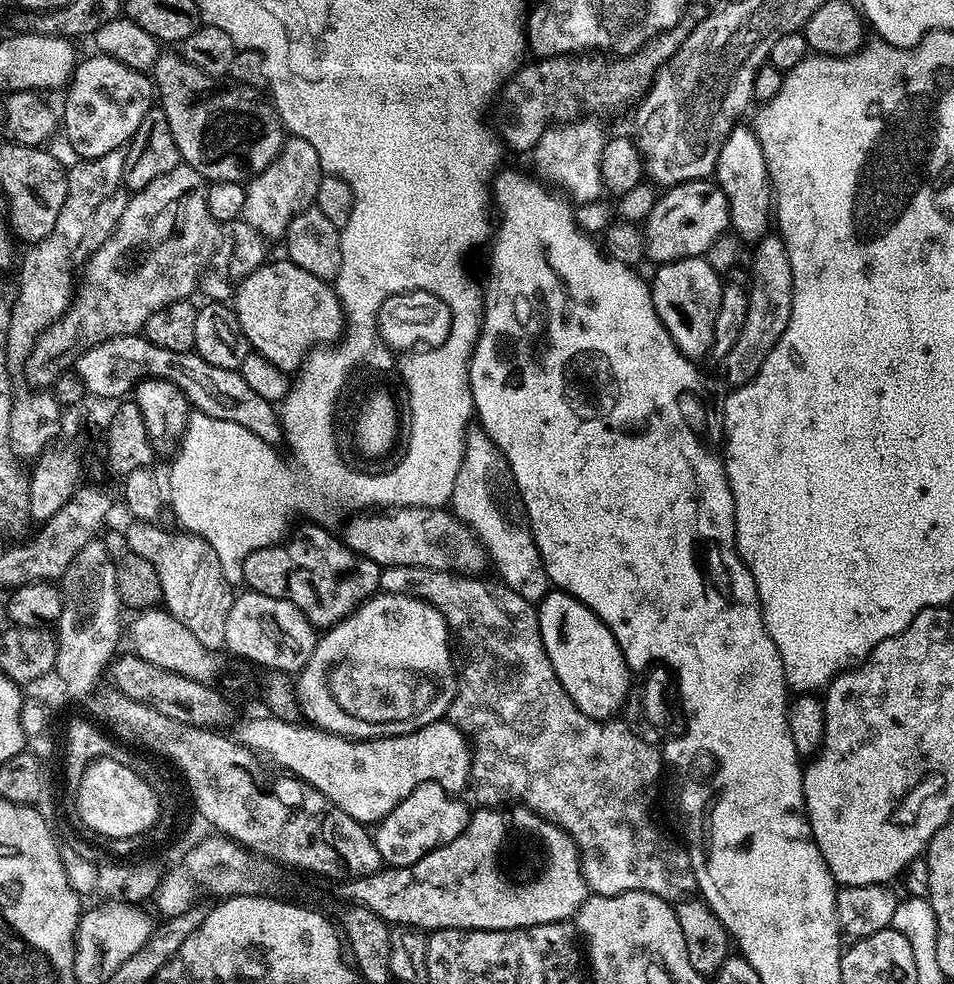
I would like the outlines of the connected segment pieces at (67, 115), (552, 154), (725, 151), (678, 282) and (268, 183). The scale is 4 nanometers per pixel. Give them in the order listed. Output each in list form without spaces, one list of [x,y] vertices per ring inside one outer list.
[[[92,54],[89,60],[81,59],[77,63],[70,83],[67,85],[68,101],[64,104],[62,112],[62,132],[68,135],[68,144],[77,152],[80,160],[93,160],[102,154],[110,154],[114,150],[124,148],[131,140],[134,130],[142,118],[154,106],[154,84],[145,73],[134,70],[122,62],[109,56]]]
[[[583,122],[565,123],[553,126],[541,136],[535,146],[535,175],[541,181],[553,184],[565,192],[565,197],[573,196],[576,204],[585,204],[591,200],[601,199],[600,158],[604,149],[605,133],[602,134],[592,124]]]
[[[733,127],[731,134],[726,138],[726,142],[722,142],[722,150],[718,154],[714,180],[715,183],[719,184],[728,203],[728,223],[731,231],[739,236],[741,241],[759,242],[769,235],[768,223],[771,225],[774,220],[774,193],[772,191],[772,181],[768,178],[766,160],[755,131],[751,127],[740,127]]]
[[[698,256],[661,264],[655,271],[656,277],[651,277],[650,287],[658,318],[666,326],[680,353],[693,362],[699,361],[699,356],[712,352],[714,322],[718,318],[724,289],[721,273],[715,272],[707,259]]]
[[[289,135],[274,162],[270,162],[266,170],[247,181],[248,197],[244,203],[242,219],[252,226],[260,237],[269,241],[276,240],[279,236],[281,239],[296,215],[313,207],[321,175],[322,169],[318,162],[318,154],[314,154],[314,146],[310,146],[310,142],[306,142],[301,136]]]

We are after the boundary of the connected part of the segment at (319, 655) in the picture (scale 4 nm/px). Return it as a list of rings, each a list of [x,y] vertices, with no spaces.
[[[402,592],[373,595],[352,615],[327,629],[317,639],[314,654],[298,673],[298,702],[302,710],[312,710],[307,719],[320,718],[320,698],[324,700],[322,722],[330,724],[332,720],[338,724],[338,714],[332,716],[334,704],[358,722],[370,726],[404,724],[408,733],[445,719],[458,687],[458,672],[452,669],[454,652],[449,647],[442,654],[442,644],[450,642],[430,642],[438,646],[438,660],[428,652],[420,652],[426,650],[422,642],[420,646],[416,642],[416,628],[422,628],[416,624],[422,624],[422,618],[428,618],[428,636],[450,636],[442,634],[440,624],[444,615],[434,605]]]

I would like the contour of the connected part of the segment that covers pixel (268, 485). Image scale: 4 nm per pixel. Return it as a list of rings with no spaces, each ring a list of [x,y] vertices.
[[[193,411],[188,417],[184,439],[171,461],[172,473],[168,482],[166,478],[166,496],[169,501],[172,499],[172,512],[180,523],[177,525],[183,531],[199,534],[203,540],[210,542],[210,546],[214,546],[222,574],[226,574],[228,583],[233,586],[243,581],[244,559],[247,556],[254,554],[254,550],[281,543],[290,532],[288,523],[296,512],[296,504],[292,501],[296,492],[288,485],[292,476],[276,451],[273,445],[262,442],[262,438],[246,430],[246,426]]]

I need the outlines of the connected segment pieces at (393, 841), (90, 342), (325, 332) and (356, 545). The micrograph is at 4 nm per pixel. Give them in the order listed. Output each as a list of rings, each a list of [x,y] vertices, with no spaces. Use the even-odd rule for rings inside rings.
[[[438,782],[418,785],[405,800],[394,806],[389,816],[379,821],[375,829],[374,839],[381,861],[394,868],[409,868],[426,853],[458,838],[458,834],[464,832],[470,815],[470,808],[460,799],[459,795],[447,792]]]
[[[182,162],[174,166],[170,174],[154,178],[150,186],[133,191],[114,234],[110,234],[83,265],[84,281],[81,284],[79,281],[78,294],[73,295],[62,317],[62,324],[68,328],[59,328],[61,325],[56,322],[49,323],[46,330],[39,333],[30,358],[26,358],[23,377],[27,383],[36,390],[51,389],[56,379],[69,371],[83,352],[98,346],[98,342],[106,342],[115,336],[135,336],[154,310],[162,310],[162,306],[170,302],[189,299],[193,295],[191,292],[197,291],[200,274],[208,267],[219,237],[218,222],[208,209],[208,184],[190,165]]]
[[[281,258],[274,264],[266,262],[258,271],[244,279],[242,287],[234,296],[234,320],[255,351],[262,353],[289,374],[299,369],[311,348],[337,341],[346,324],[346,317],[333,285],[329,281],[314,278],[314,274],[307,273],[287,258]]]
[[[398,508],[385,511],[383,514],[355,515],[344,528],[342,539],[351,552],[373,560],[381,569],[394,566],[414,566],[415,568],[433,568],[434,570],[455,570],[469,578],[481,575],[484,564],[486,568],[486,553],[480,546],[480,541],[472,532],[464,527],[451,511],[444,508]]]

